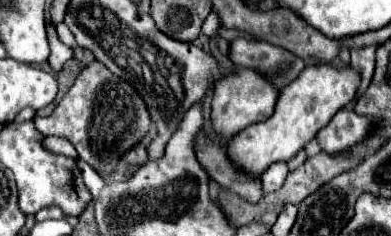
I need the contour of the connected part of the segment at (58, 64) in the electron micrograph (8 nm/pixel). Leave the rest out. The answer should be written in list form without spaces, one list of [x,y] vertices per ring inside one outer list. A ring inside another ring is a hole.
[[[49,23],[47,25],[47,31],[49,31],[49,43],[51,43],[51,59],[49,59],[49,65],[55,73],[61,71],[63,63],[73,59],[73,49],[63,45],[59,39],[57,39],[57,33],[55,33],[55,27]]]

